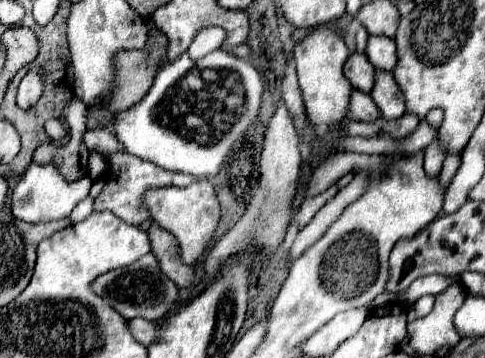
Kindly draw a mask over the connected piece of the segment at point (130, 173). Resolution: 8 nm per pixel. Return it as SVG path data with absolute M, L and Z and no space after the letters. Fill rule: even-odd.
M113 153L107 156L108 169L104 173L104 181L106 187L102 189L102 193L96 197L94 201L94 209L96 211L110 211L116 217L120 217L122 221L130 223L130 225L140 225L144 221L150 219L150 211L144 205L144 193L148 189L154 187L168 187L168 185L176 185L176 187L186 187L194 181L192 175L178 175L172 171L166 171L153 163L142 161L140 158L128 153Z

